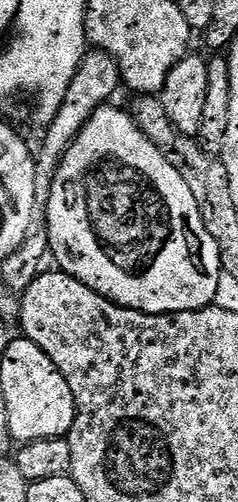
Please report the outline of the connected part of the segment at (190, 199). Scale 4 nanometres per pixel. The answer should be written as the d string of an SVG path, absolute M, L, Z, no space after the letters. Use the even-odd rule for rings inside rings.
M102 107L90 117L84 129L78 134L76 141L70 146L70 150L66 150L58 170L52 176L50 198L46 202L46 208L48 208L46 231L51 259L56 259L55 267L59 271L78 278L78 282L90 286L90 290L102 294L107 300L121 304L123 308L133 308L139 312L149 312L150 314L207 308L215 301L218 282L222 275L218 242L214 242L210 230L206 230L200 207L186 178L182 178L180 171L165 158L162 149L144 133L131 111L123 112L120 108L112 107Z

